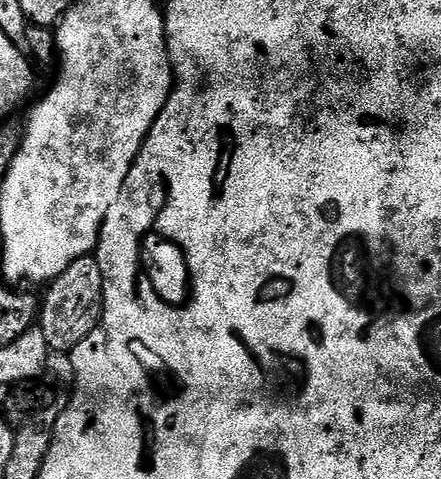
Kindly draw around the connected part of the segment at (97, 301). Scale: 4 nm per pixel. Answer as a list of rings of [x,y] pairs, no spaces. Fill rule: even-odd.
[[[95,255],[83,256],[66,266],[64,273],[47,285],[46,291],[48,293],[45,294],[44,300],[42,296],[42,303],[38,308],[38,327],[53,353],[71,353],[72,349],[78,346],[78,342],[82,342],[96,329],[96,325],[100,323],[100,314],[104,310],[104,275],[100,272],[100,264]]]

